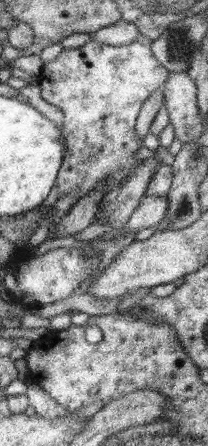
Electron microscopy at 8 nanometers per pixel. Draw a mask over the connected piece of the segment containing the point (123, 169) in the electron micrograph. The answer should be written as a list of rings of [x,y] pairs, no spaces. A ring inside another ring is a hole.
[[[140,35],[126,45],[107,45],[90,39],[80,48],[63,48],[58,57],[44,63],[39,74],[38,85],[42,90],[42,99],[56,106],[64,116],[62,134],[66,139],[66,156],[57,176],[59,198],[78,192],[76,198],[90,194],[94,187],[104,187],[106,192],[121,186],[136,171],[138,162],[132,154],[142,146],[140,138],[134,134],[136,116],[146,98],[157,89],[164,89],[169,82],[170,72],[150,52],[152,37]]]

